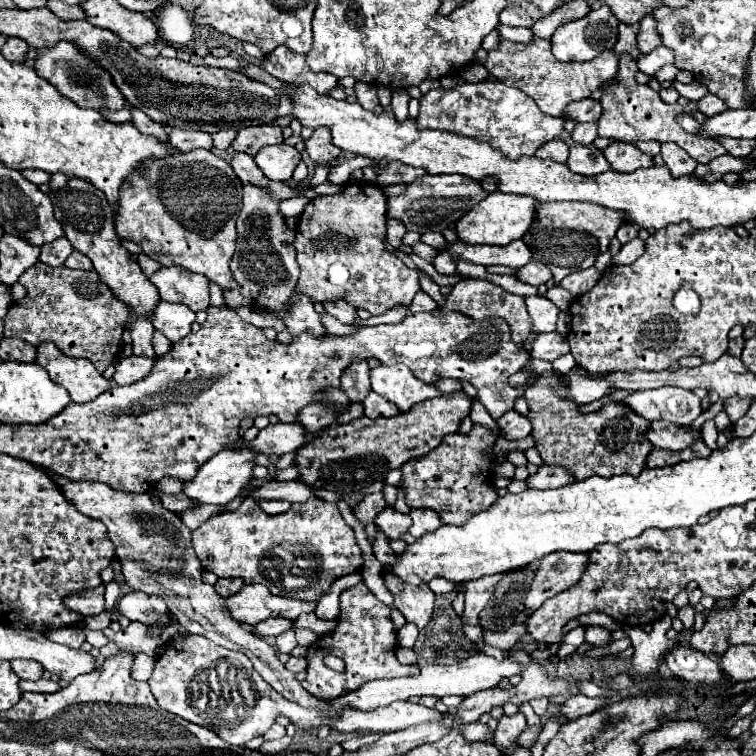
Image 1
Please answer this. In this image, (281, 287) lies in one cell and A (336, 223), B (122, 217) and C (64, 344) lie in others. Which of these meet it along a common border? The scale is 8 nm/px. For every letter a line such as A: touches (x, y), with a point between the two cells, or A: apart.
A: touches (299, 269)
B: touches (236, 244)
C: apart

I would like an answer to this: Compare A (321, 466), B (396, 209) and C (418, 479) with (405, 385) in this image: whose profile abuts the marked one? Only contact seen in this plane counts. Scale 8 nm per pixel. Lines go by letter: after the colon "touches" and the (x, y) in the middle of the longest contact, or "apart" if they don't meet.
A: touches (420, 402)
B: apart
C: apart

